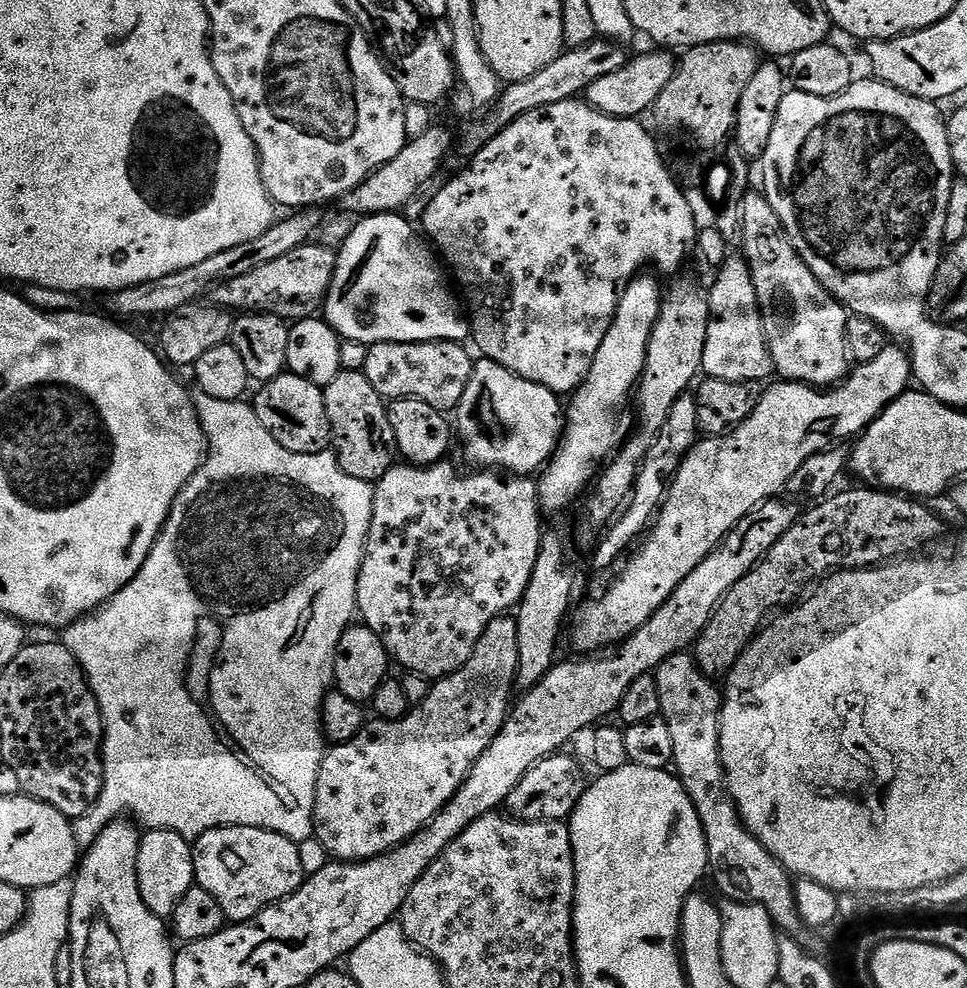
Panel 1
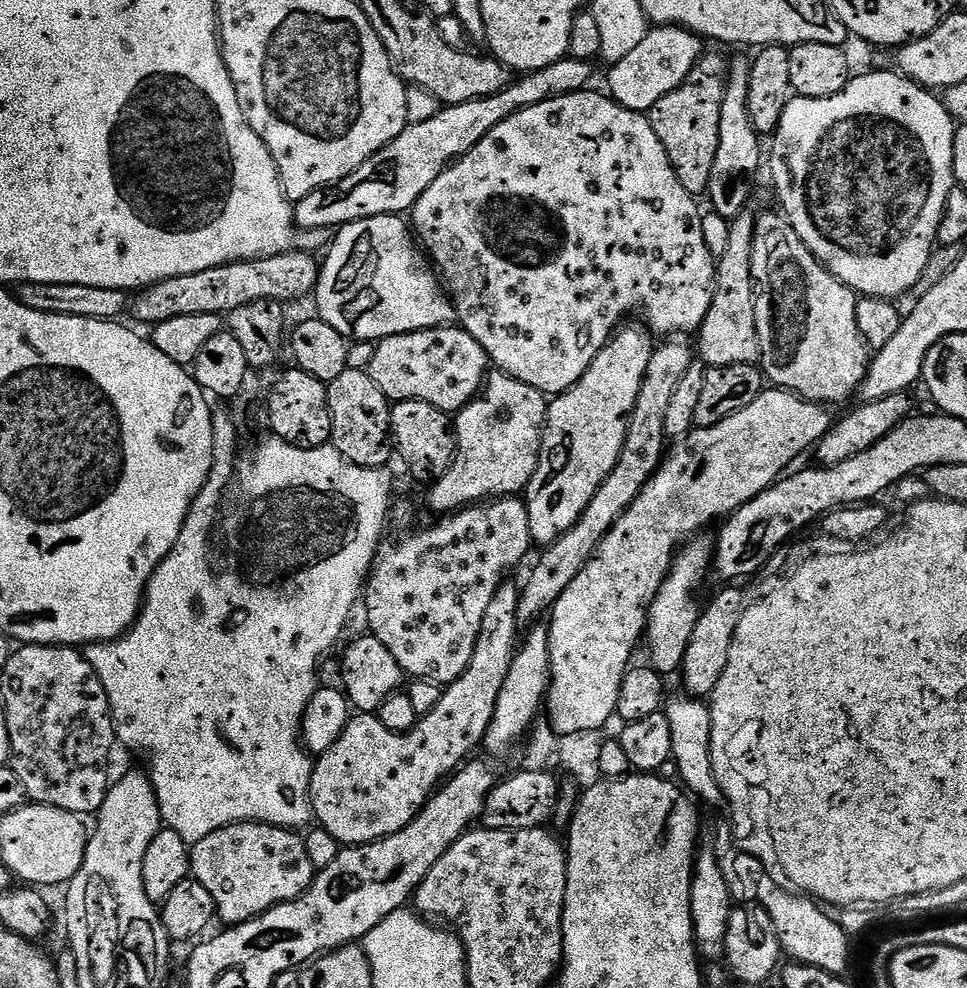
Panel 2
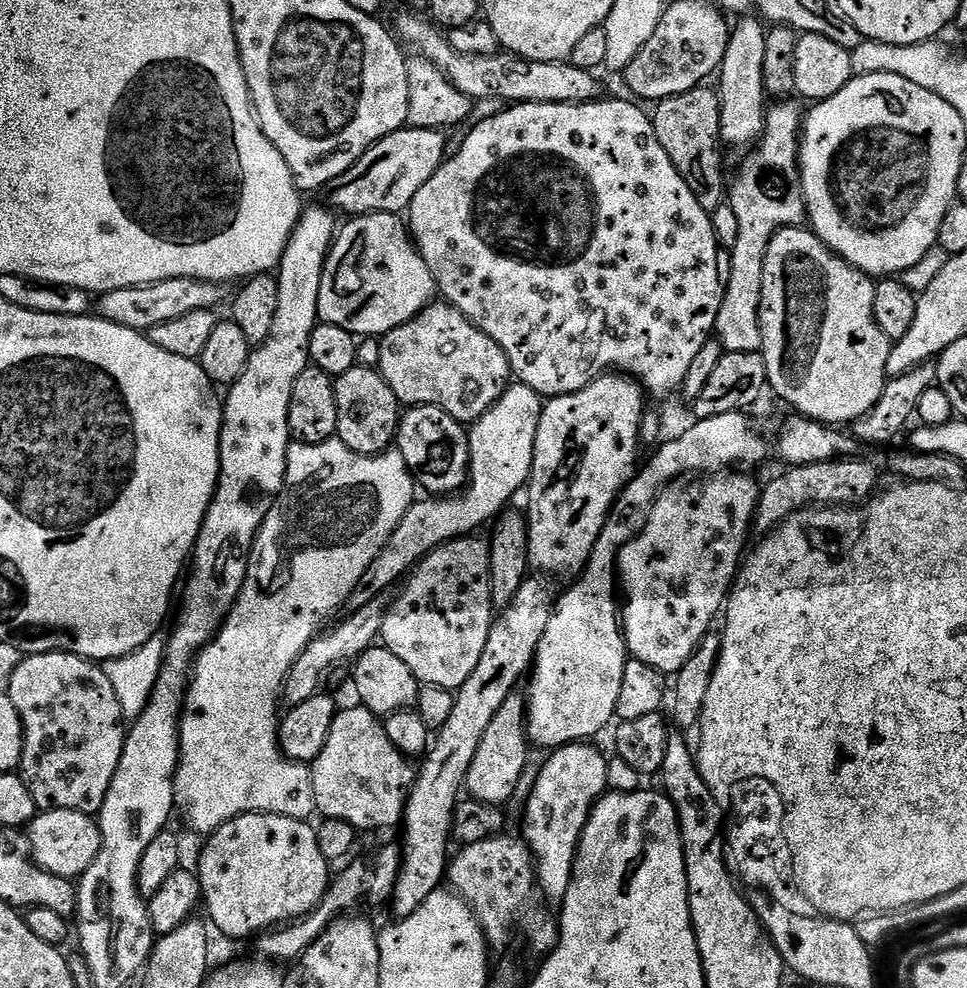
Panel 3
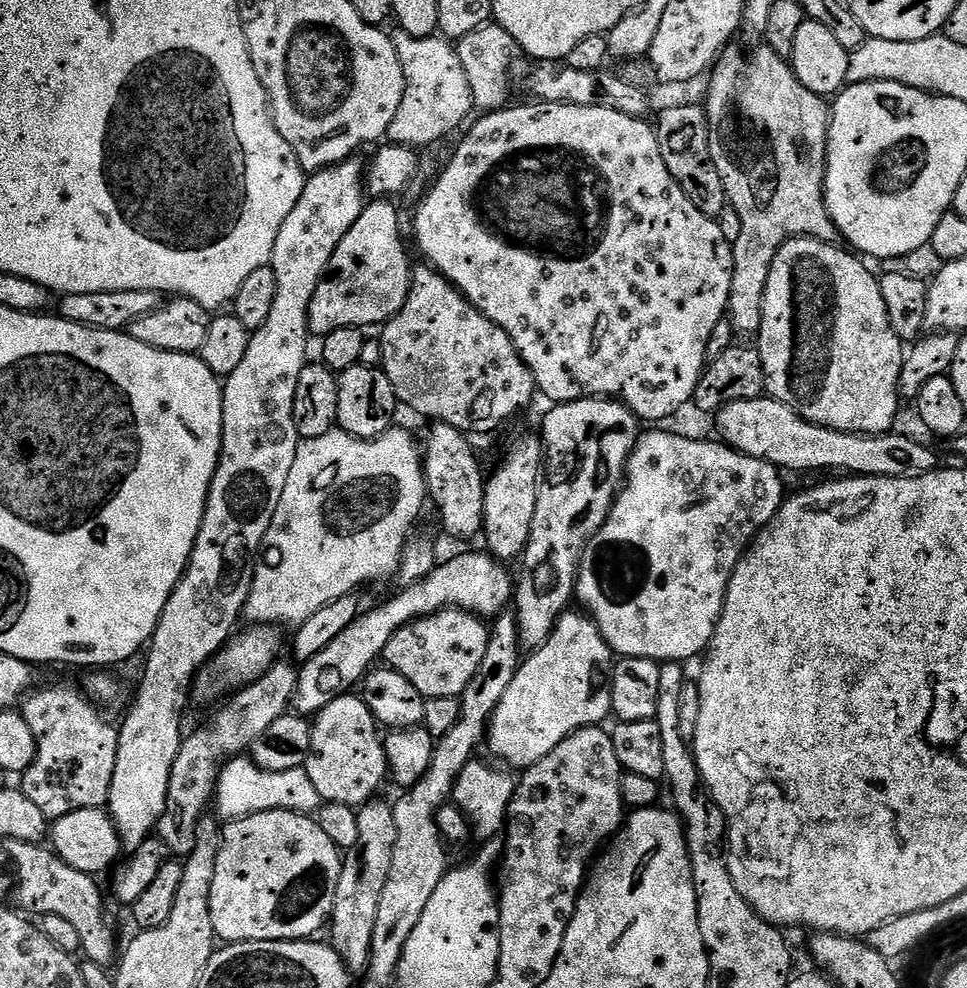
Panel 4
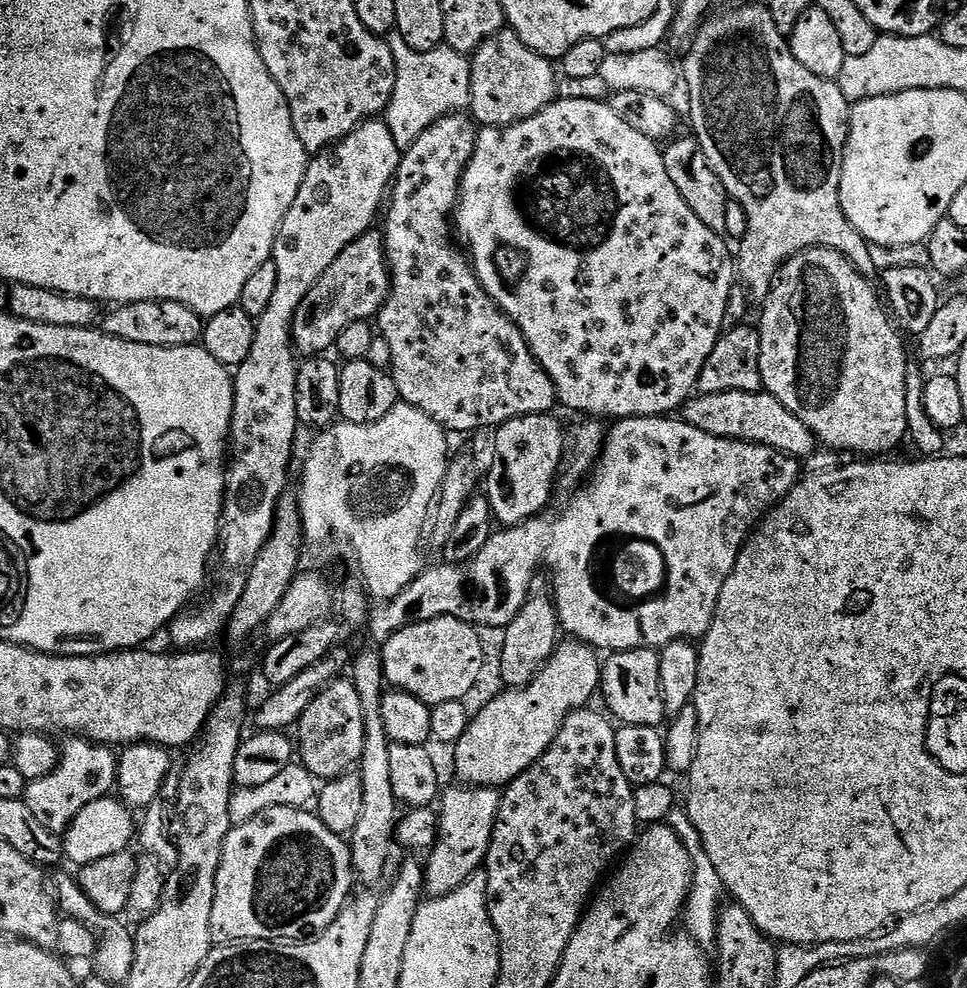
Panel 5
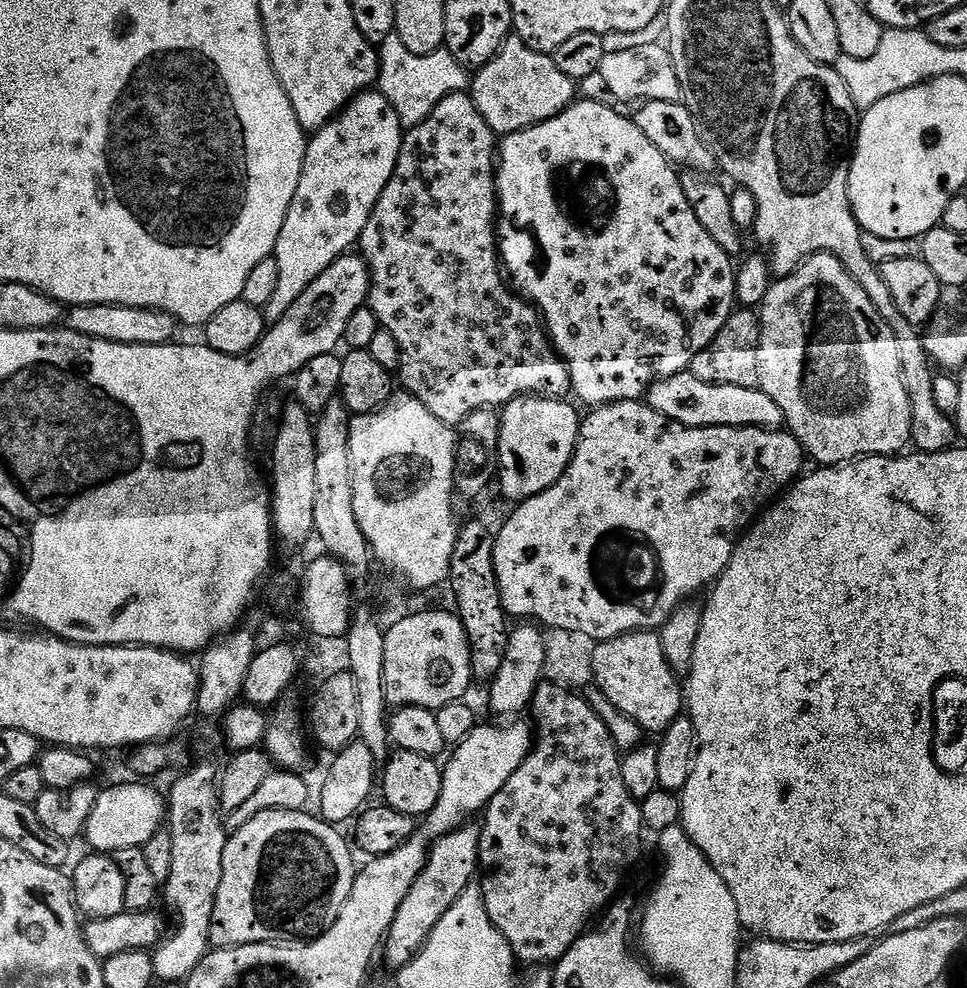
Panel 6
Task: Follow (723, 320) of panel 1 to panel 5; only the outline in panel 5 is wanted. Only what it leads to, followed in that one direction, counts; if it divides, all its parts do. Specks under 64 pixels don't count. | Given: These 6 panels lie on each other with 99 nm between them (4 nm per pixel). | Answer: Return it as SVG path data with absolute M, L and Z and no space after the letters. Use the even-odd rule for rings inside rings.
M763 3L740 4L737 8L726 9L725 12L713 11L696 29L687 48L688 53L684 56L684 68L682 64L682 84L683 87L684 84L688 87L688 116L692 119L693 128L691 131L702 146L714 174L718 174L718 178L724 189L727 190L729 197L742 206L743 223L748 223L748 229L745 230L744 237L740 240L740 260L738 256L734 264L735 275L748 296L757 302L767 300L768 294L776 282L776 277L780 275L782 265L791 256L805 252L807 248L834 250L845 256L863 276L875 277L877 271L874 261L870 258L870 245L864 237L859 236L849 226L838 203L838 181L840 179L838 165L844 155L844 144L848 141L848 126L852 123L852 105L842 94L839 83L835 80L818 78L818 74L810 74L810 70L806 70L806 66L802 66L798 62L798 58L794 58L789 37L782 35L778 26L774 26L774 18L770 18L768 9Z

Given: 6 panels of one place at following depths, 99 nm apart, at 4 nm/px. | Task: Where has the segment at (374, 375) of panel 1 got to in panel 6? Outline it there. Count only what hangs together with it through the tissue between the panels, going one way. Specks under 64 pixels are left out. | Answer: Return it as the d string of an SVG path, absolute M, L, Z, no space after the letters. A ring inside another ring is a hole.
M455 92L442 98L442 102L434 106L430 118L418 122L418 126L405 131L398 162L394 166L394 174L390 182L386 182L386 190L382 190L358 241L359 255L364 257L364 262L368 266L368 276L372 280L372 285L368 287L367 307L371 308L378 318L381 329L394 334L394 342L398 342L400 351L398 380L399 383L400 380L404 383L403 391L418 402L422 402L422 406L426 406L426 410L430 410L430 414L434 414L438 422L453 426L463 425L464 419L474 414L474 410L499 409L519 396L568 398L573 395L568 367L552 347L552 342L548 339L548 329L545 328L539 312L523 296L516 295L506 283L506 276L502 271L498 247L497 163L498 134L490 126L486 126L486 118L478 114L471 95L468 92Z

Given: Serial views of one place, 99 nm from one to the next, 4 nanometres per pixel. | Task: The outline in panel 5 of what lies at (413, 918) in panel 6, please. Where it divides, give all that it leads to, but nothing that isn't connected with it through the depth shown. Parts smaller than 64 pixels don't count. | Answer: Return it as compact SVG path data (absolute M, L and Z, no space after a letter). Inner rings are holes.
M455 783L441 791L438 801L440 837L427 853L424 867L423 895L428 898L445 896L458 890L458 886L483 869L498 818L501 793L497 789Z

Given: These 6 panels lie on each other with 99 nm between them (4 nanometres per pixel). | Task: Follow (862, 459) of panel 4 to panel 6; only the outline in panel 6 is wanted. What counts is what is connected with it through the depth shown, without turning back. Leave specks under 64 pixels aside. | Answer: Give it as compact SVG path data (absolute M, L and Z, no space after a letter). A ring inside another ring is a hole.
M691 371L665 380L657 380L649 387L646 402L651 408L658 410L658 414L691 428L730 426L780 430L785 427L784 415L782 409L778 407L778 402L774 402L774 398L770 398L770 394L763 392L760 387L707 384L702 382L702 378L694 378Z

